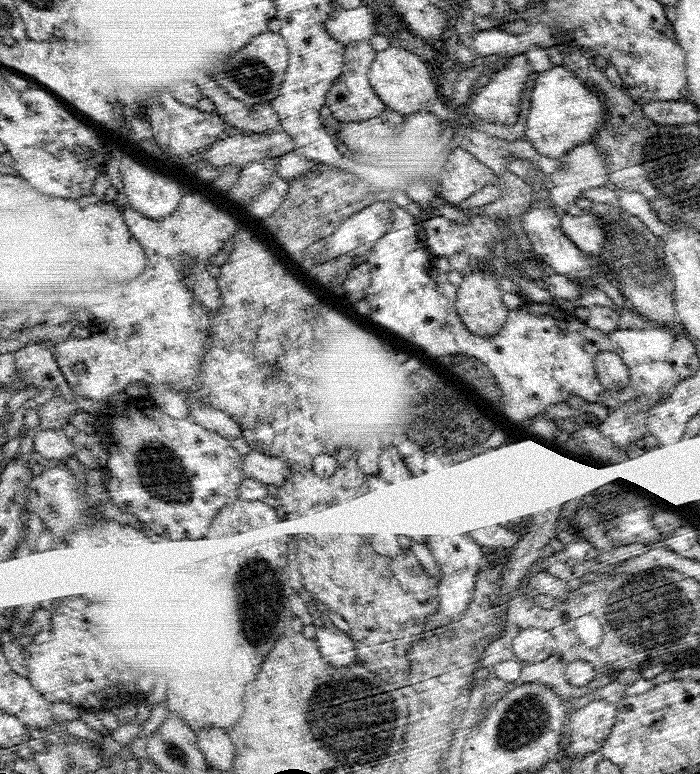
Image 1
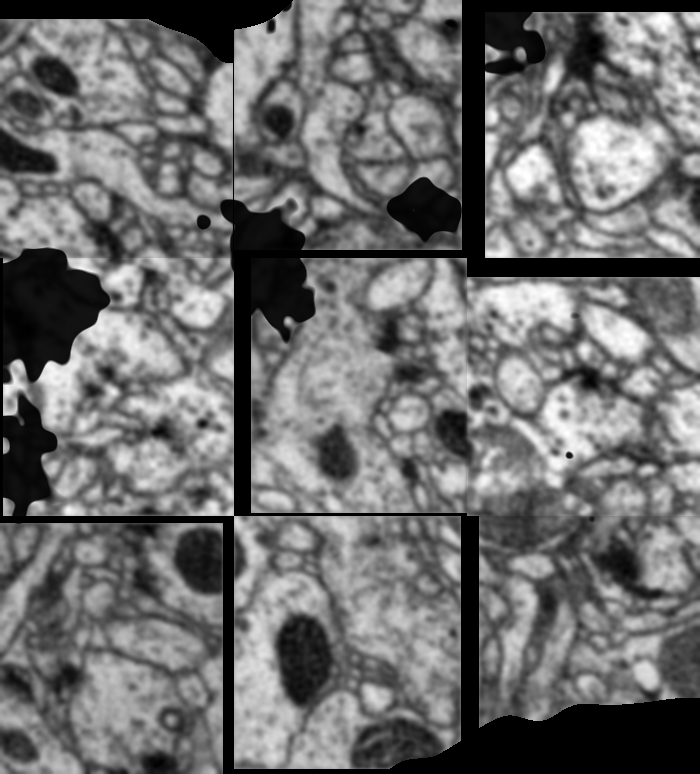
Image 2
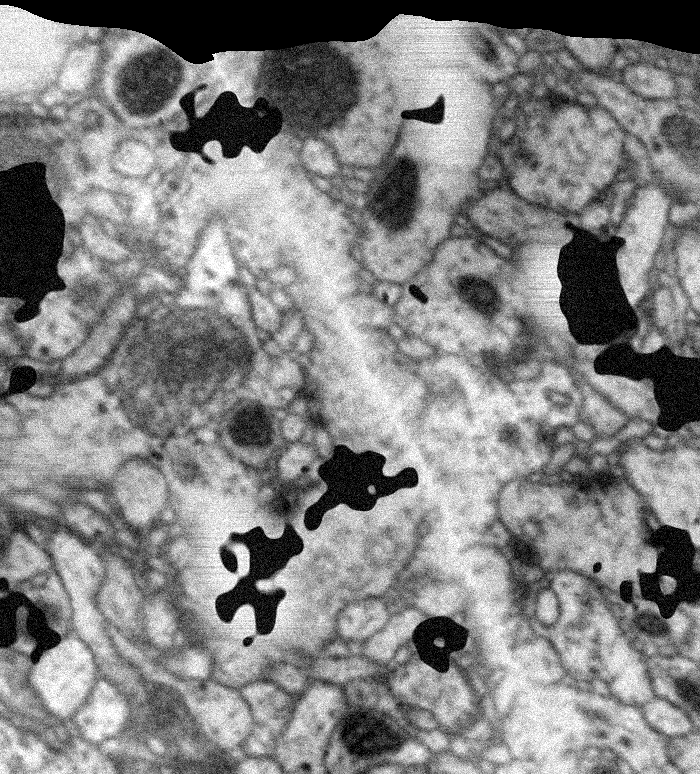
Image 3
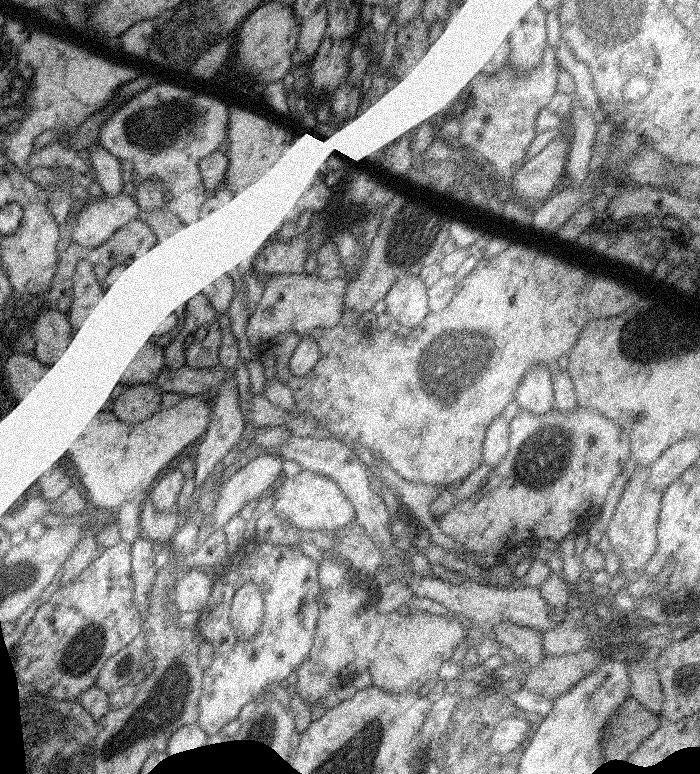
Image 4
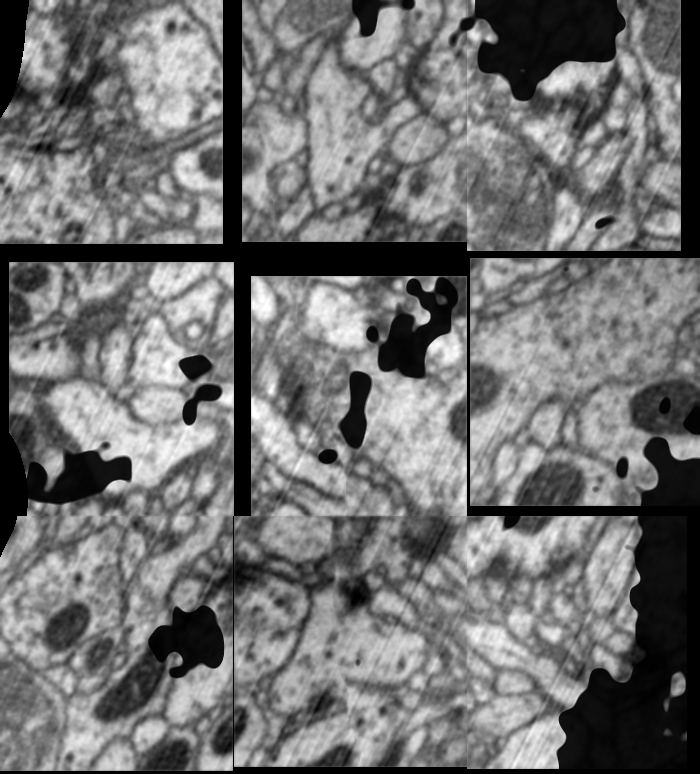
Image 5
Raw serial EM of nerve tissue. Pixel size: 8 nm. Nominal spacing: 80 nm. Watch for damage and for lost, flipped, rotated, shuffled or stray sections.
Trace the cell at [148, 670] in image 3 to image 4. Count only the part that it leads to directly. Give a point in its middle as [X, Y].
[99, 220]

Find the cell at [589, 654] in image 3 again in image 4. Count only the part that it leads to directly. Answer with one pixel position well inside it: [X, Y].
[241, 673]

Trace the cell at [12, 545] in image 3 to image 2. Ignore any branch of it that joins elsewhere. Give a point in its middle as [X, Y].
[510, 311]

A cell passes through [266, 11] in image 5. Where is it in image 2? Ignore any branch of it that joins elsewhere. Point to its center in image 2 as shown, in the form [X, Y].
[675, 244]

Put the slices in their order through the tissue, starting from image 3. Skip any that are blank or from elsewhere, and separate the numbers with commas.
3, 1, 2, 5, 4

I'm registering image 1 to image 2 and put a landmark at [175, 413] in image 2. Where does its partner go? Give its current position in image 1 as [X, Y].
[130, 309]

